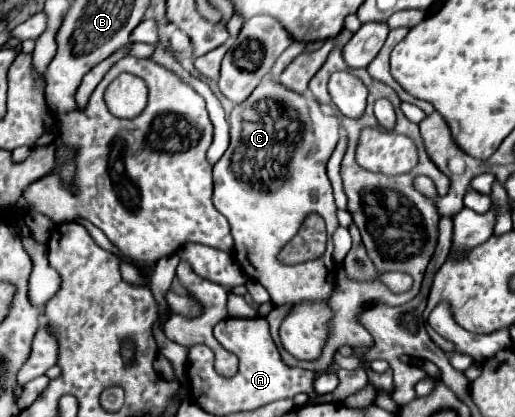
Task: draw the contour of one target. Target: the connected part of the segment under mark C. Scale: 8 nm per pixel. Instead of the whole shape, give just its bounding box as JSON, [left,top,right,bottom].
[214,79,340,361]

